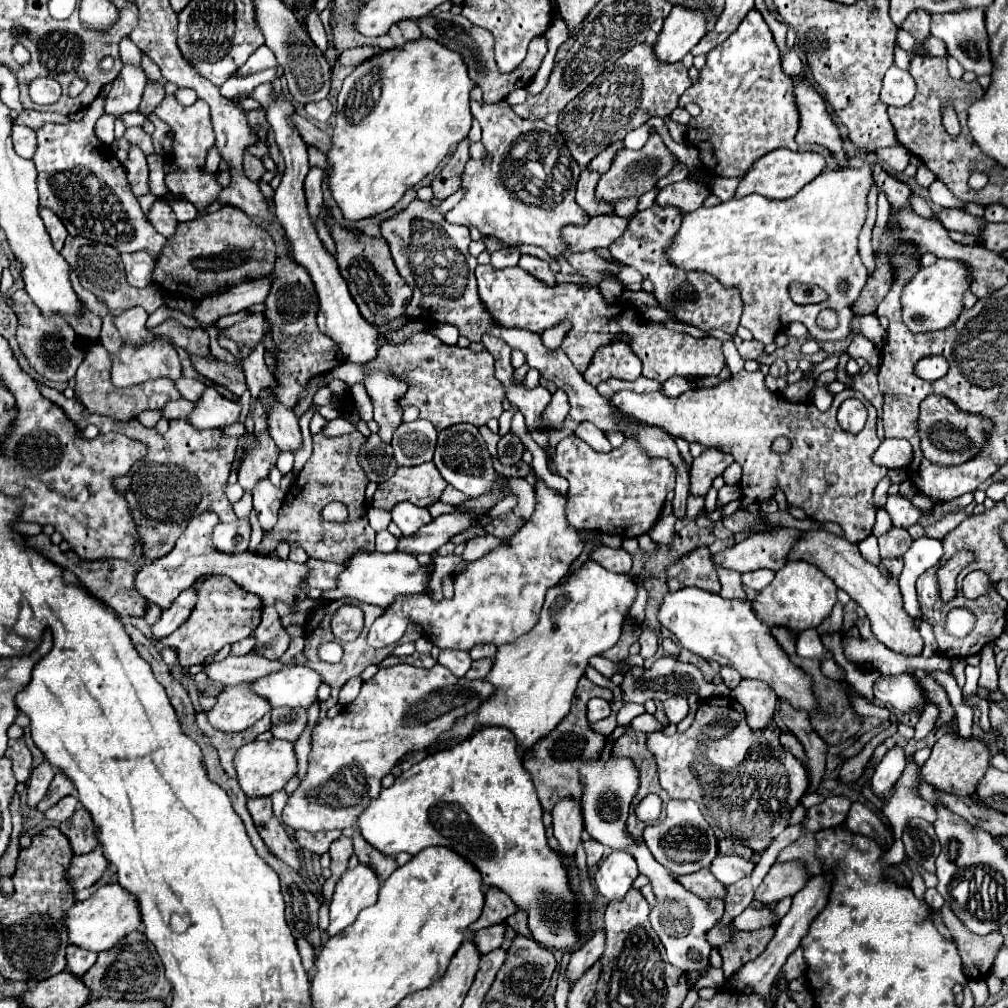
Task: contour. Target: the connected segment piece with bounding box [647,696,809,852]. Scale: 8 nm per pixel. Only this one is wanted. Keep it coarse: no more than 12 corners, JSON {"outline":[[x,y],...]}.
{"outline":[[731,696],[647,734],[659,784],[761,852],[809,772]]}

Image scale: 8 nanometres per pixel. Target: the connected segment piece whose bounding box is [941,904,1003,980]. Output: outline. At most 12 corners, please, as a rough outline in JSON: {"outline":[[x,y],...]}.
{"outline":[[947,904],[943,922],[955,940],[967,980],[991,972],[999,932],[979,936],[965,930]]}

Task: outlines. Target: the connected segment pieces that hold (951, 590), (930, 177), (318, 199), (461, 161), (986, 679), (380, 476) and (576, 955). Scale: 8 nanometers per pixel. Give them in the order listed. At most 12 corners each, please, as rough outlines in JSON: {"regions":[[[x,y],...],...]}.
{"regions":[[[957,552],[939,572],[941,600],[955,598],[955,578],[973,562],[973,552]],[[925,164],[915,174],[919,188],[929,188],[935,176]],[[311,168],[305,194],[313,224],[323,208],[321,182],[325,172]],[[465,138],[431,182],[435,198],[445,200],[461,188],[469,162]],[[995,642],[981,650],[979,684],[997,690]],[[379,434],[361,448],[361,466],[371,482],[397,470],[391,446]],[[599,928],[573,952],[571,984],[601,958],[605,930]]]}

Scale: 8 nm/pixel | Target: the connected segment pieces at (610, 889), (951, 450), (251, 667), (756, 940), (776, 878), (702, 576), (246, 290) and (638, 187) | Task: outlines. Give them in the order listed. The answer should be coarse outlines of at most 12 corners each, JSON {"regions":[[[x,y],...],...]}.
{"regions":[[[613,850],[599,864],[595,886],[605,898],[627,894],[639,870]],[[949,398],[921,402],[921,450],[959,466],[985,448],[993,422]],[[301,652],[293,664],[259,654],[227,656],[203,664],[211,682],[233,686],[255,682],[275,670],[307,664]],[[775,930],[735,932],[719,952],[725,978],[757,958]],[[775,862],[755,900],[771,906],[809,880],[801,862]],[[709,548],[667,570],[671,592],[695,586],[721,592]],[[269,276],[203,298],[197,320],[221,316],[265,302]],[[659,132],[621,148],[595,198],[641,198],[675,166]]]}

